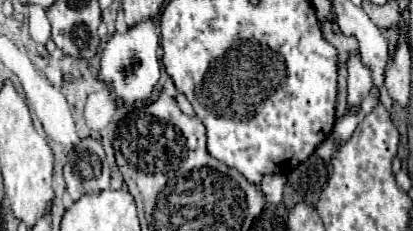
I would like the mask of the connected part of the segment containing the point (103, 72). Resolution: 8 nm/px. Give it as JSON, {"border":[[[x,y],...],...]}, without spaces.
{"border":[[[140,21],[134,27],[128,27],[126,33],[112,33],[102,49],[100,69],[96,75],[98,81],[106,83],[114,93],[114,103],[118,107],[148,101],[152,97],[154,85],[160,79],[160,61],[158,61],[158,33],[154,23]]]}

